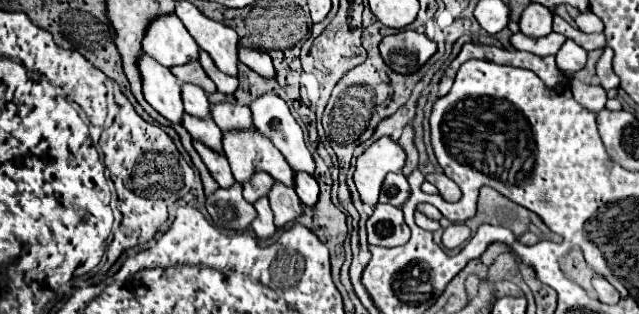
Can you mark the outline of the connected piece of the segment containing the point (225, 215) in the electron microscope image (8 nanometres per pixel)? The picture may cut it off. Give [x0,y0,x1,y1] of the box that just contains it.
[207,184,257,230]

